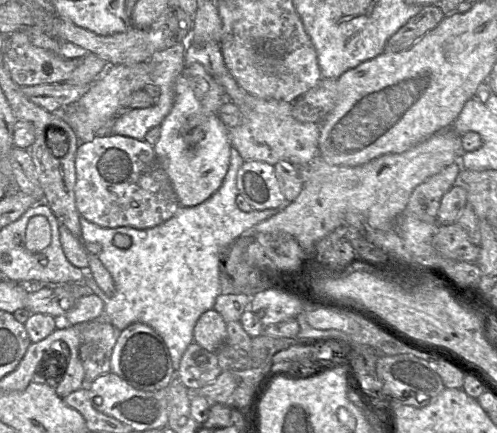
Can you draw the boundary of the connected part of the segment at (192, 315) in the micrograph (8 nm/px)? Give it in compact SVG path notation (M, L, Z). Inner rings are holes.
M232 147L229 169L221 187L199 205L181 206L170 219L155 227L105 228L80 216L81 241L102 246L98 258L115 284L115 293L107 296L86 271L83 282L103 301L103 318L120 331L138 322L153 328L165 342L175 371L187 347L194 342L193 331L197 320L204 312L214 309L215 300L222 293L222 262L229 248L247 230L281 210L253 209L243 212L238 208L237 174L244 162ZM116 234L129 236L130 248L116 247L113 244Z

